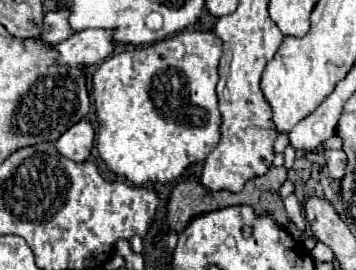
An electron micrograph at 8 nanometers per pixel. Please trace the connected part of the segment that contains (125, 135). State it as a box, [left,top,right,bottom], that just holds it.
[94,31,222,185]

